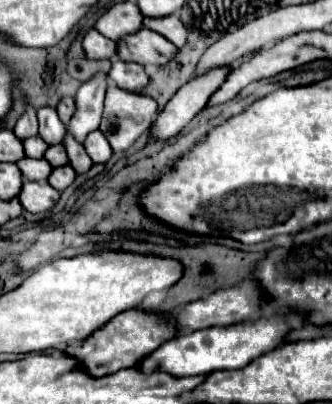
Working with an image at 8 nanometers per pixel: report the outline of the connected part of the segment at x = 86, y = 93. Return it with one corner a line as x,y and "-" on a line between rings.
95,75
87,83
83,83
81,89
77,91
77,97
75,97
77,111
71,119
71,123
67,125
67,129
75,137
75,141
83,143
91,131
99,129
105,89
107,89
107,77

